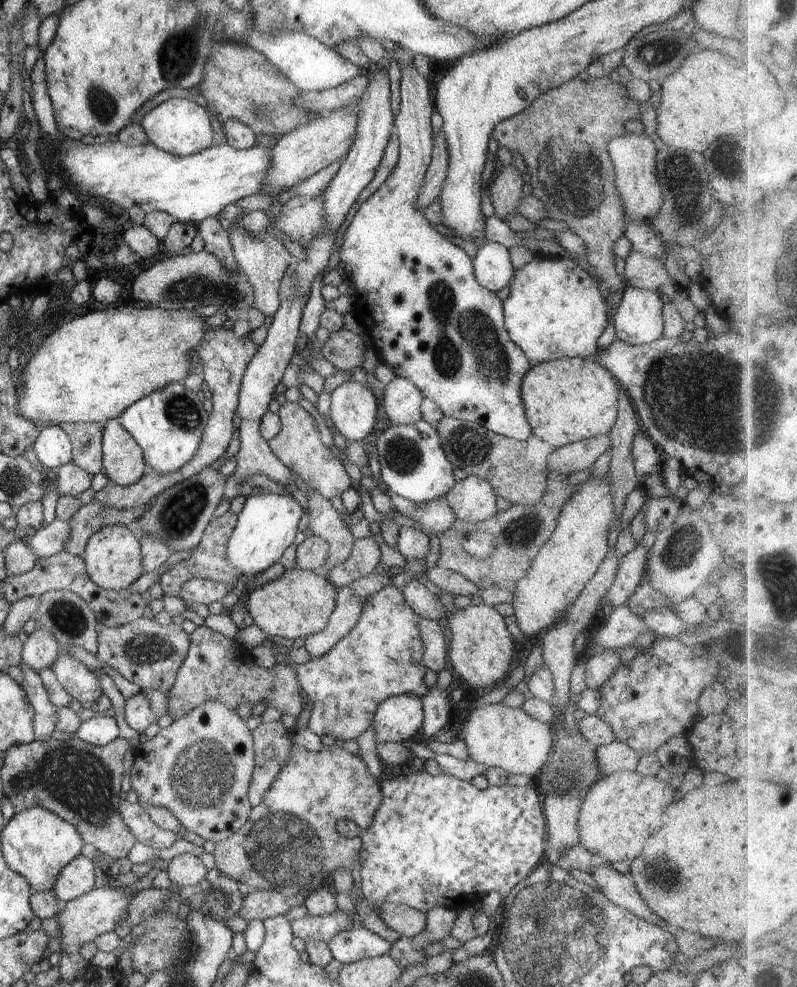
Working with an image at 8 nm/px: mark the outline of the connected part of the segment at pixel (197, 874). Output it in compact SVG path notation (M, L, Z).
M189 853L172 858L167 868L168 876L178 887L191 887L198 884L208 871L200 857Z

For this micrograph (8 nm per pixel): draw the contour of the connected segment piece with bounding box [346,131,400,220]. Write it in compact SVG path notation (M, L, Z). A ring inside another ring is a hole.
M393 131L388 139L388 144L384 149L382 162L380 162L380 166L378 166L374 173L374 178L370 181L370 184L360 192L358 198L356 198L356 202L354 202L354 204L352 204L352 208L348 210L348 214L346 214L348 220L354 218L354 214L357 214L358 208L360 208L360 204L375 193L376 190L380 188L381 184L385 182L389 174L391 174L399 159L399 144L398 133Z

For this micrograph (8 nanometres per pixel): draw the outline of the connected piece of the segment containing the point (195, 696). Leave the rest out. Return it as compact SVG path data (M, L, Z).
M204 625L197 627L189 637L191 643L186 658L179 668L173 687L167 692L167 714L174 721L208 701L218 701L235 711L240 705L254 706L264 702L283 715L295 717L304 709L305 700L300 693L301 684L295 671L295 666L310 659L308 651L302 646L291 648L287 663L276 663L274 668L265 669L256 664L249 650L242 644Z

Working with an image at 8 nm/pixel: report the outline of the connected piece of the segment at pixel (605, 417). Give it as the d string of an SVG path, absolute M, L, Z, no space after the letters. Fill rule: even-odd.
M562 357L531 365L521 386L531 433L554 448L608 435L618 416L619 384L605 367L586 357Z

